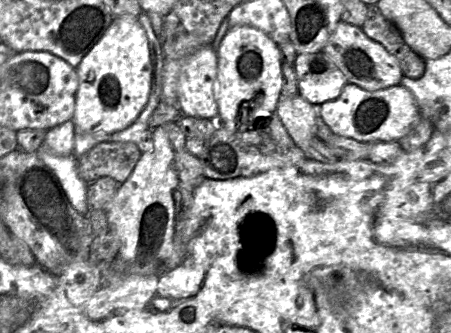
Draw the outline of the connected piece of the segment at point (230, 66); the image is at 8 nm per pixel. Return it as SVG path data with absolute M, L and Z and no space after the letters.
M251 26L231 28L218 47L217 57L216 101L222 127L228 131L238 131L244 115L254 120L252 127L255 127L276 114L282 95L282 55L269 36Z

